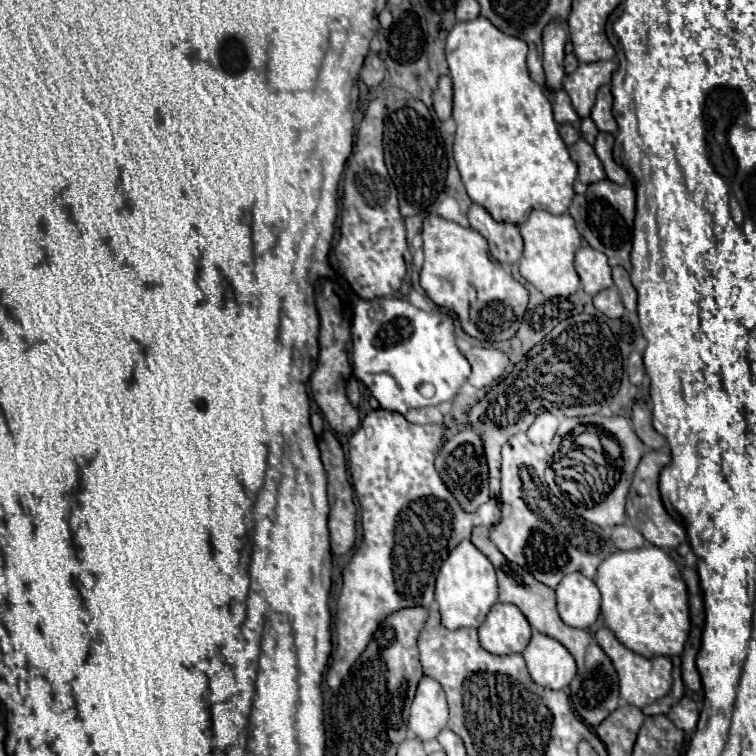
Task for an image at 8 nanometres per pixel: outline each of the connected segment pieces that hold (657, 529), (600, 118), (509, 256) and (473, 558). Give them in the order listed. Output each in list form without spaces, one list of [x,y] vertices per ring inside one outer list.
[[[660,450],[646,452],[636,468],[636,474],[634,474],[634,480],[630,486],[630,494],[628,494],[628,504],[626,504],[626,514],[628,514],[630,522],[636,526],[636,530],[646,540],[650,540],[658,548],[676,548],[678,544],[686,542],[686,530],[664,510],[660,494],[658,494],[658,474],[668,462],[670,462],[670,456]]]
[[[602,86],[598,90],[596,96],[596,104],[592,108],[590,118],[594,120],[594,124],[598,126],[600,132],[608,132],[608,134],[618,134],[618,126],[616,120],[612,116],[612,94],[610,94],[610,86]]]
[[[472,204],[468,210],[470,226],[480,232],[490,246],[490,254],[502,264],[516,264],[522,256],[522,236],[516,224],[496,222],[490,212],[478,204]]]
[[[462,540],[450,556],[444,560],[438,576],[436,576],[436,594],[438,610],[442,616],[442,624],[450,630],[456,628],[478,628],[486,618],[488,610],[498,600],[498,586],[496,586],[496,572],[492,562],[470,542]]]

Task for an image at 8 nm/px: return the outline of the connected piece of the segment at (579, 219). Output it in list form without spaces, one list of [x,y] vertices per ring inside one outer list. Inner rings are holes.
[[[602,180],[598,184],[590,184],[586,194],[574,196],[570,204],[570,216],[576,222],[578,232],[586,238],[586,242],[608,256],[610,266],[624,266],[630,270],[630,248],[632,248],[632,222],[634,222],[634,204],[636,194],[634,188],[614,184],[610,180]]]

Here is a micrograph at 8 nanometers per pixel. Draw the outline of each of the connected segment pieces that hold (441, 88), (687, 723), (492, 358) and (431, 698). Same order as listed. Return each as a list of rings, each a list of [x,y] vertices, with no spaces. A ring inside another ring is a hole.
[[[440,76],[438,88],[432,92],[434,110],[440,120],[448,120],[452,116],[452,80],[450,76]]]
[[[684,696],[678,704],[674,704],[674,708],[670,708],[670,712],[666,714],[680,730],[684,732],[692,732],[696,728],[696,722],[698,722],[698,708],[696,704]]]
[[[470,348],[464,356],[472,364],[468,382],[476,388],[486,388],[500,382],[506,366],[510,364],[508,354],[498,348]]]
[[[422,676],[416,696],[410,706],[410,718],[408,726],[420,740],[432,740],[438,736],[442,728],[446,728],[448,722],[448,702],[446,694],[430,676]]]

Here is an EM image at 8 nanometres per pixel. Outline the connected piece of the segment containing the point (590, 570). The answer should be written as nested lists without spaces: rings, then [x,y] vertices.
[[[520,432],[512,436],[502,446],[502,494],[500,494],[500,508],[502,508],[502,520],[500,524],[492,526],[490,538],[498,546],[498,550],[514,564],[530,572],[538,582],[556,588],[562,576],[570,572],[582,572],[588,578],[596,576],[596,570],[600,562],[612,552],[612,542],[608,536],[602,534],[598,526],[592,526],[588,520],[582,520],[578,514],[570,514],[562,500],[558,500],[544,480],[546,470],[546,452],[542,446],[536,446],[528,440],[526,432]]]

